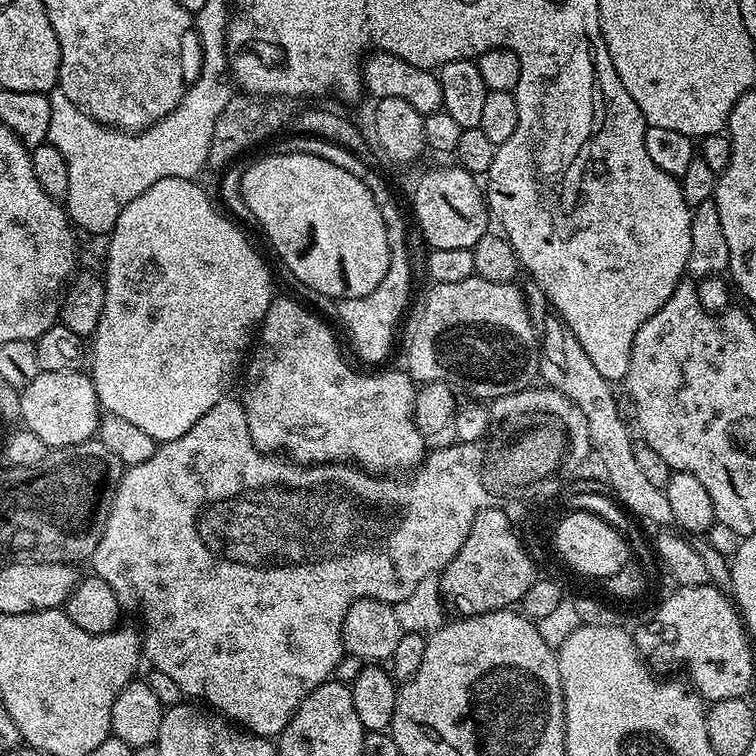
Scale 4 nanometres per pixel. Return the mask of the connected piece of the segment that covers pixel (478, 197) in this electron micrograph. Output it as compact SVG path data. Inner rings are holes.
M432 168L416 184L416 193L412 196L412 212L416 215L416 224L424 235L429 249L462 250L473 248L490 228L490 213L485 193L478 185L477 177L471 176L465 168Z

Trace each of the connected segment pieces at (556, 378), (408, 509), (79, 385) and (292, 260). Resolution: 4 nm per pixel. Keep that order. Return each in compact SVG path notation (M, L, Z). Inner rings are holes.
M531 282L525 283L522 291L528 301L528 313L532 326L536 329L540 345L539 375L545 379L547 387L562 393L567 399L576 403L576 408L582 410L589 426L592 450L595 459L600 459L604 472L608 475L608 484L612 487L611 495L635 519L649 520L656 526L672 524L670 514L670 498L666 498L663 488L653 486L643 471L638 467L636 448L632 444L632 436L626 425L620 421L620 408L616 405L616 396L612 393L613 385L590 362L586 350L582 350L582 342L570 330L570 326L556 312L554 305L548 301L548 295Z
M239 399L219 400L213 408L206 410L206 414L202 414L202 418L198 418L198 422L194 422L194 426L190 426L190 430L186 430L186 434L182 434L182 438L163 441L156 452L146 458L146 462L125 467L124 475L112 495L102 538L98 538L98 546L90 557L91 571L102 578L110 590L114 590L121 605L128 606L131 600L140 604L140 612L144 615L143 659L147 663L149 660L155 671L167 674L178 685L181 694L193 701L203 702L241 729L255 732L258 736L279 737L303 700L319 684L325 683L335 673L332 671L339 666L340 659L345 658L343 622L350 605L358 599L376 599L394 606L402 602L402 598L410 598L410 593L418 587L422 578L445 571L458 550L462 550L474 518L485 508L485 496L481 487L474 483L477 445L453 443L433 452L431 449L415 468L399 478L366 472L347 462L305 466L280 454L258 451L250 438L246 414Z
M83 371L42 372L30 386L22 389L21 421L38 438L42 438L45 449L74 446L86 442L97 435L100 426L101 409L96 399L96 388L92 385L91 375Z
M273 152L273 156L254 161L244 173L239 173L240 197L244 199L246 212L260 223L261 230L276 247L281 262L298 283L316 288L320 296L342 300L370 294L370 290L382 282L392 253L388 248L384 215L370 190L366 190L354 174L346 174L346 170L334 166L334 162L326 162L326 158L318 158L309 152Z

